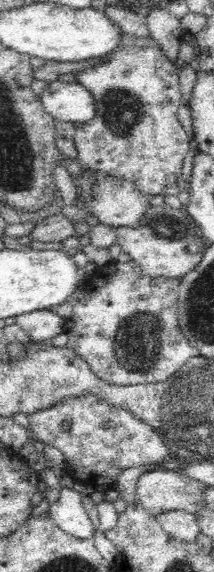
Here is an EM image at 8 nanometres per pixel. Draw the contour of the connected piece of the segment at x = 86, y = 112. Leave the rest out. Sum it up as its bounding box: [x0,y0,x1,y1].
[40,79,95,125]

